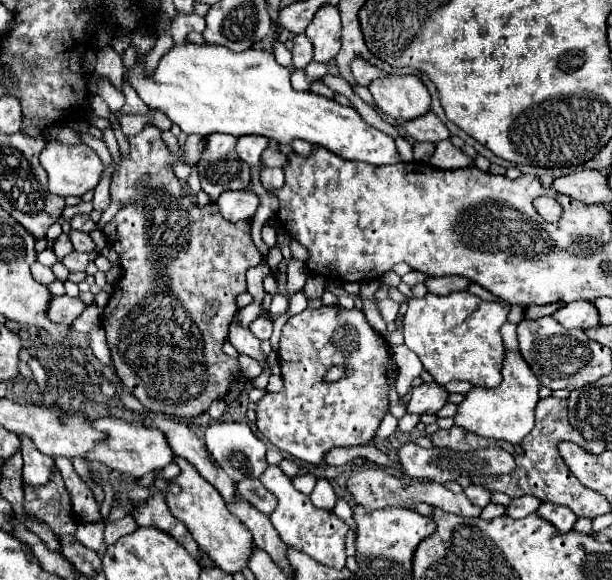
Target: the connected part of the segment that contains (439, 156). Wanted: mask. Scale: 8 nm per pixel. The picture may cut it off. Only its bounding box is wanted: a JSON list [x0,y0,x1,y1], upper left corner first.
[431,139,473,169]

